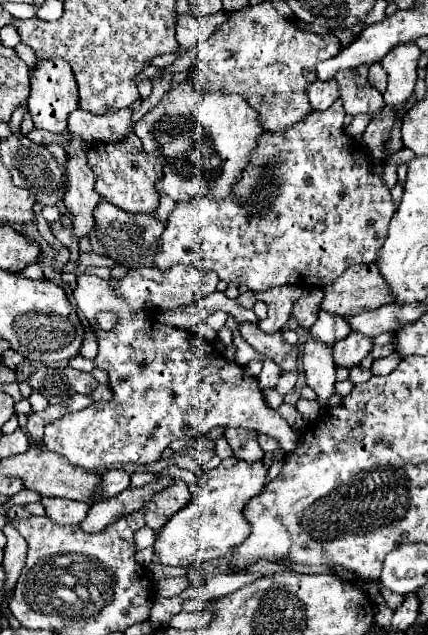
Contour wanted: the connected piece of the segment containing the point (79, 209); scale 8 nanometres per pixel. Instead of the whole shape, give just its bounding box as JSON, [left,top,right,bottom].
[66,133,100,239]

